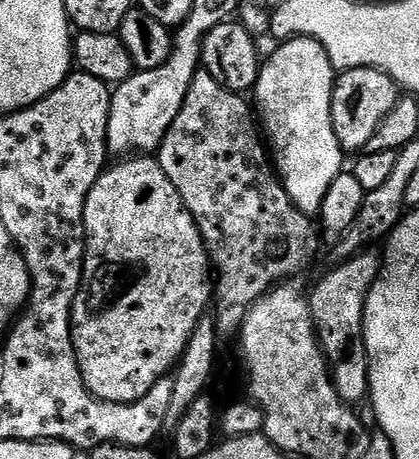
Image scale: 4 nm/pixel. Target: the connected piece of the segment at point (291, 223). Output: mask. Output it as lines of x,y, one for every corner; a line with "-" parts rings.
205,69
199,70
188,89
188,93
184,97
184,105
180,105
180,113
176,113
176,121
172,121
172,125
168,129
161,147
156,152
160,169
164,169
164,173
168,173
168,181
172,181
172,185
176,185
176,193
180,193
184,205
192,213
198,230
202,233
202,239
205,241
209,254
212,256
212,263
216,268
216,307
218,303
218,327
216,323
216,331
217,334
219,331
220,334
230,335
230,337
237,336
242,322
246,319
246,312
250,310
250,307
261,295
265,295
270,288
279,286
283,281
293,280
290,279
293,275
298,275
301,271
309,269
310,259
317,257
318,243
320,244
319,228
315,224
313,227
310,224
313,223
311,216
304,214
294,204
292,197
288,197
281,179
278,178
272,166
272,159
268,154
267,144
260,134
260,127
256,122
255,112
252,110
251,104
249,107
244,100
246,99
241,94
229,91
224,85
220,85
220,82
210,76

